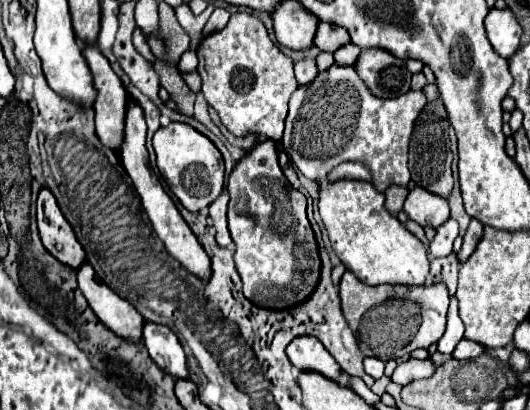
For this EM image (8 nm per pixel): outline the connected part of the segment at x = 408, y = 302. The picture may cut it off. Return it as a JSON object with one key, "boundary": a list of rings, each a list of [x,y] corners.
{"boundary":[[[345,272],[339,282],[341,294],[341,310],[347,318],[349,328],[359,340],[359,348],[365,356],[375,356],[383,362],[401,358],[411,354],[417,348],[429,348],[435,344],[445,332],[445,314],[449,308],[449,292],[443,282],[439,284],[423,284],[423,286],[407,286],[405,298],[395,292],[395,288],[405,286],[367,286],[353,272]]]}

